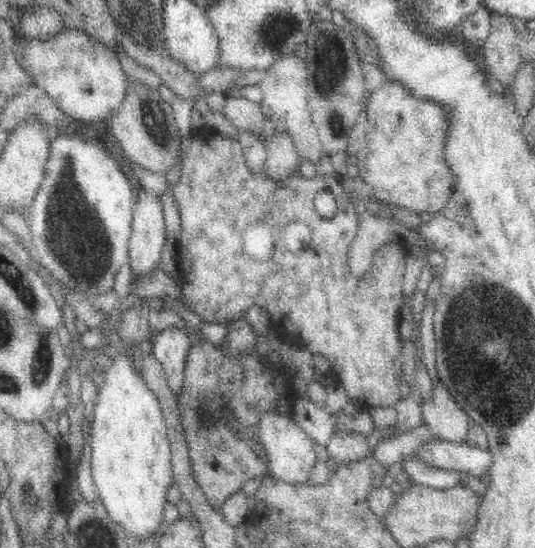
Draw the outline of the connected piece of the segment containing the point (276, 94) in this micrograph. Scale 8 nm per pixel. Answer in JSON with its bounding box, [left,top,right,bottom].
[259,54,326,163]

